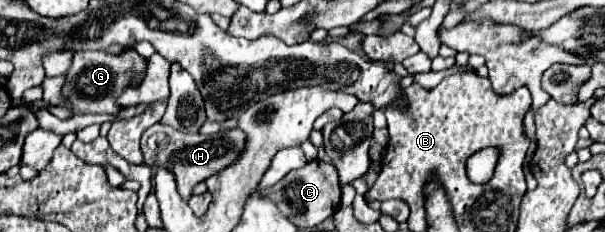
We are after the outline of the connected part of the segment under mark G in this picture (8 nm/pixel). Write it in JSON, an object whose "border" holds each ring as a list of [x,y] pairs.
{"border":[[[131,48],[125,50],[121,56],[111,56],[105,52],[77,52],[73,58],[73,66],[67,72],[67,84],[63,86],[63,96],[69,96],[71,104],[81,112],[115,114],[119,112],[115,100],[127,88],[125,82],[129,82],[129,78],[137,74],[143,74],[145,68],[147,60],[141,58]]]}

